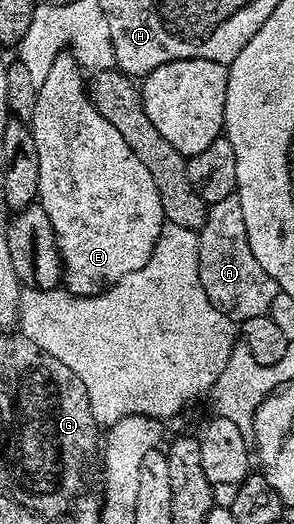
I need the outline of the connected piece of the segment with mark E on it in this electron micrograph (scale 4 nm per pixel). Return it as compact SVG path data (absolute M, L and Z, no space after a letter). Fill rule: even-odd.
M71 51L57 53L53 67L42 74L40 81L43 82L35 93L29 124L33 143L37 143L37 201L43 206L45 215L49 215L49 223L53 223L59 258L63 261L62 284L68 293L76 297L94 297L108 285L116 285L125 275L146 270L149 255L153 255L155 244L163 236L165 218L153 175L149 175L145 163L133 155L121 131L117 131L117 127L113 127L113 123L97 111L83 76L84 70Z

